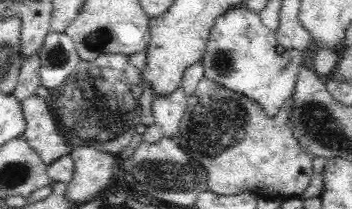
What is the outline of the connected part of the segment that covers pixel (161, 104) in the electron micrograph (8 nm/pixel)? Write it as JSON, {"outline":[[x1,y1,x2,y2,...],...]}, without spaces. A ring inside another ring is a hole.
{"outline":[[180,86,166,98,156,98,152,101,151,109,154,124,163,132,163,136,173,137,179,130,180,120,186,108,186,93]]}

